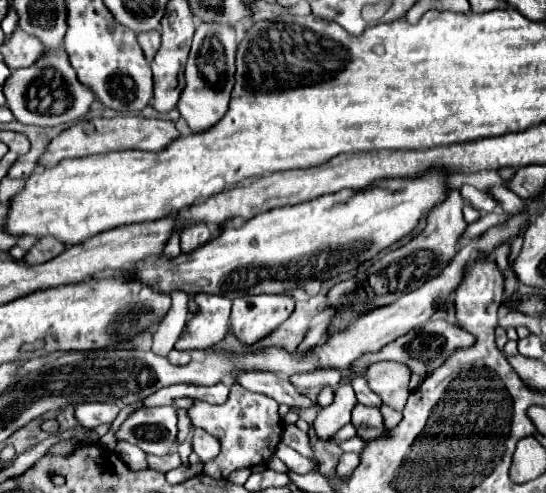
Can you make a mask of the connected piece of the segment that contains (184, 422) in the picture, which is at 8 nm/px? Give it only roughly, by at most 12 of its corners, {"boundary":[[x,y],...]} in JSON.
{"boundary":[[186,409],[178,411],[178,435],[175,444],[187,440],[191,422]]}

